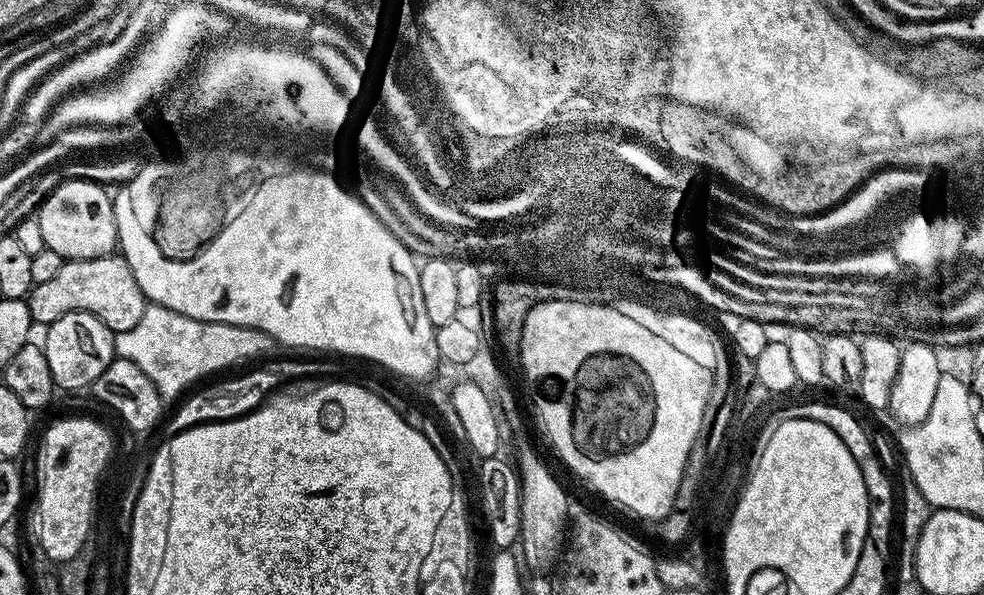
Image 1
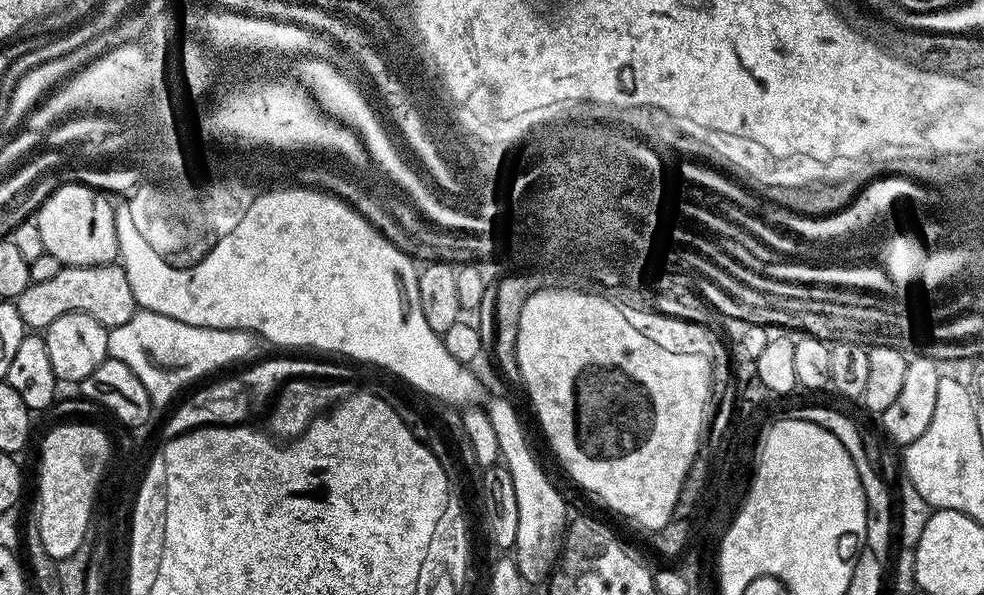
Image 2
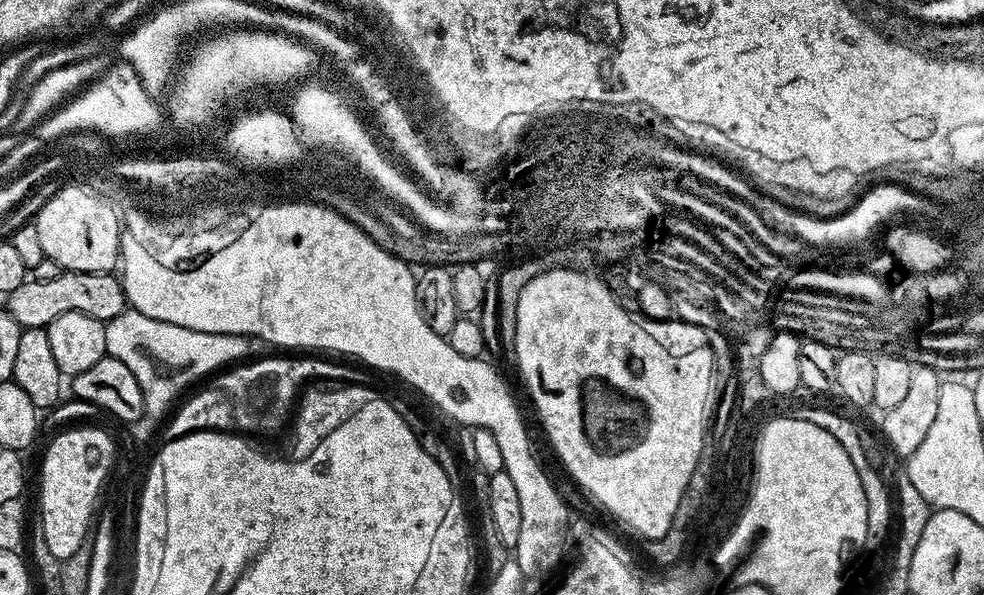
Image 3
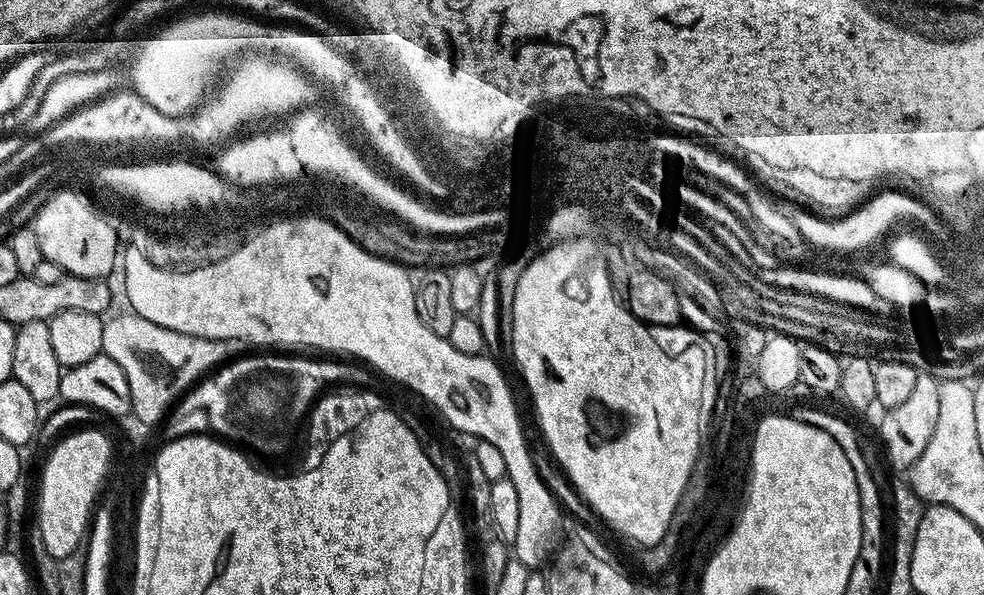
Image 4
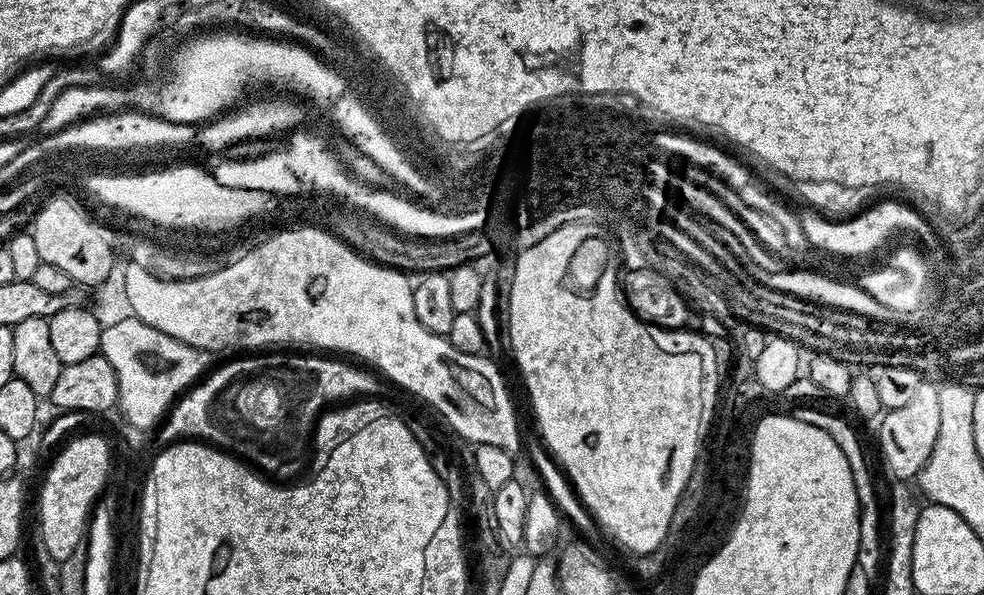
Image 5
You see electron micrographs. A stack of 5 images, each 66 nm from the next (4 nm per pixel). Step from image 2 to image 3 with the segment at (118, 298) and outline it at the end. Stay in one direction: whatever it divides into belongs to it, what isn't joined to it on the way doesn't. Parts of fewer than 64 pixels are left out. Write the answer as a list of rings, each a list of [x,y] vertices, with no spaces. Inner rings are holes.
[[[61,270],[58,278],[49,280],[25,279],[18,290],[7,293],[8,313],[19,322],[21,329],[47,328],[54,318],[71,312],[81,312],[95,320],[109,321],[125,311],[124,286],[115,275],[107,272],[70,272]]]

